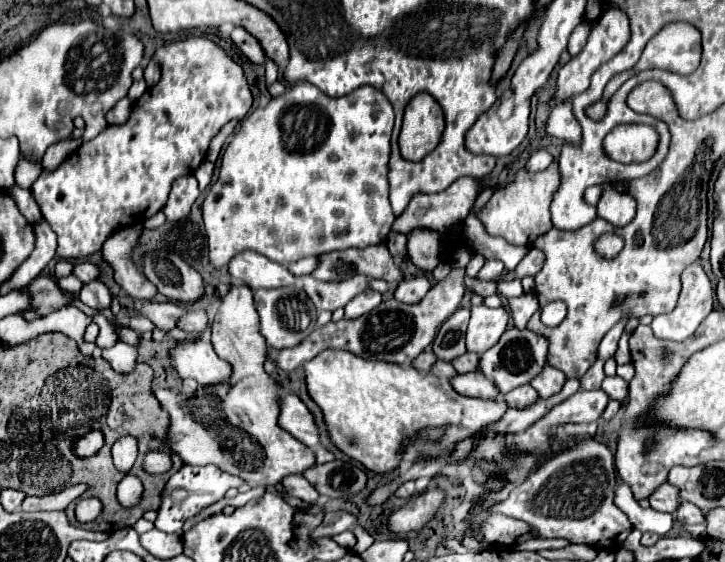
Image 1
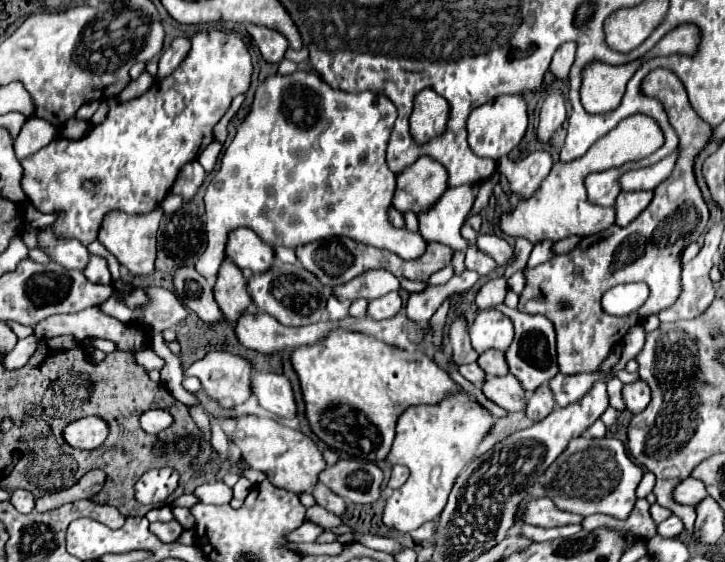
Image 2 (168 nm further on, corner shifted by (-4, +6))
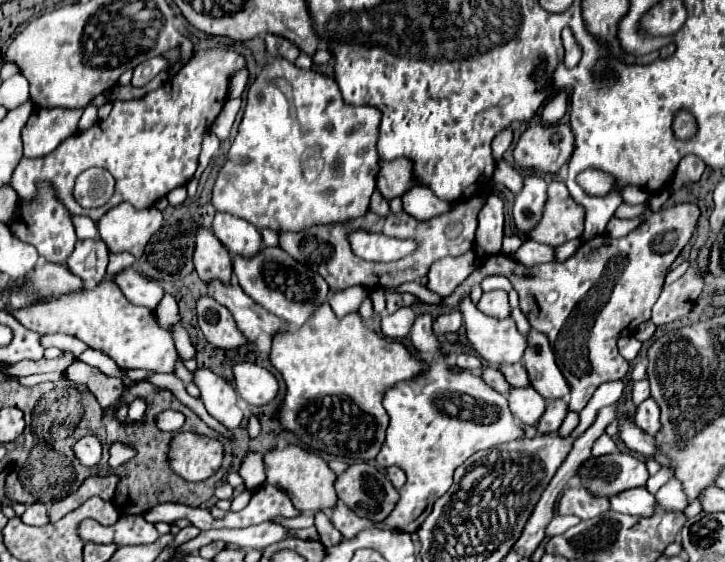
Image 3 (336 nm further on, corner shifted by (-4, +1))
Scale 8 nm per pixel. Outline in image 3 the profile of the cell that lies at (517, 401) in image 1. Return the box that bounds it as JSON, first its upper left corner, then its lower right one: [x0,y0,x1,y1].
[538,400,568,435]

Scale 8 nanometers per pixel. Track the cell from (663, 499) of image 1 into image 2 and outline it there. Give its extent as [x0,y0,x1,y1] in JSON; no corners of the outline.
[672,477,706,505]

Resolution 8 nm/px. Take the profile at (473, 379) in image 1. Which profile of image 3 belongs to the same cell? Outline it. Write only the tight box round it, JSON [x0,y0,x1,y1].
[508,386,548,426]

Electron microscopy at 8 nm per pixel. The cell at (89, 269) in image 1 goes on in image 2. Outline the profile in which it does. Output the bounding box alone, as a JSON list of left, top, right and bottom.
[38,227,90,271]

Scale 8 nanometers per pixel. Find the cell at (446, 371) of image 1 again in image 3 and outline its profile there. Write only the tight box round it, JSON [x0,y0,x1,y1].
[482,366,512,396]

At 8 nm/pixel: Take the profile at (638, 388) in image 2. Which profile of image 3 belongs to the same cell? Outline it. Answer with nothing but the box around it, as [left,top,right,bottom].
[636,398,662,436]

